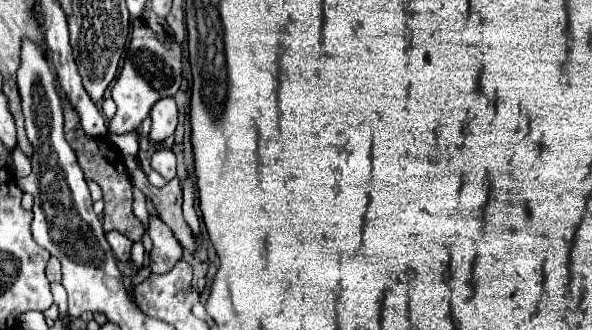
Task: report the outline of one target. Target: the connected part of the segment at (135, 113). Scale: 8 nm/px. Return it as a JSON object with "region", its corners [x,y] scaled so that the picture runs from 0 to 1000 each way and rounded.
{"region":[[[228,58],[225,64],[225,94],[221,94],[221,130],[208,179],[208,209],[201,239],[194,245],[188,288],[198,318],[198,342],[184,373],[184,403],[188,409],[208,409],[218,397],[228,397],[231,379],[252,348],[255,324],[275,300],[275,294],[292,294],[306,258],[306,136],[292,124],[285,142],[279,142],[269,112],[255,94],[245,58]]]}

